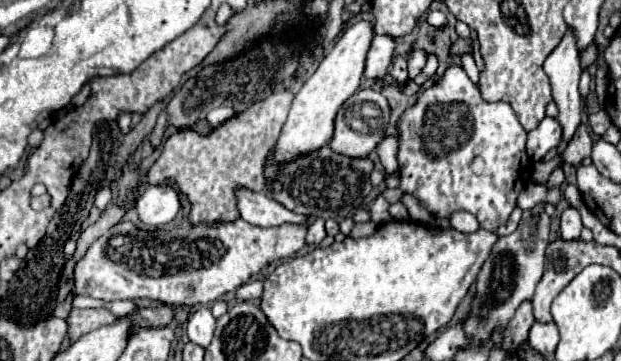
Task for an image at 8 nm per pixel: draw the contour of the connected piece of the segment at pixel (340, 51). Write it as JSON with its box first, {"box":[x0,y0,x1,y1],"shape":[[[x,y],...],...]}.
{"box":[275,20,373,162],"shape":[[[369,20],[353,22],[345,34],[337,40],[335,48],[321,60],[315,74],[303,84],[303,88],[295,94],[289,118],[283,126],[281,138],[275,144],[277,160],[289,162],[301,154],[317,150],[325,146],[333,136],[333,120],[341,104],[359,88],[365,70],[365,56],[369,52],[369,44],[373,40],[373,24]]]}

